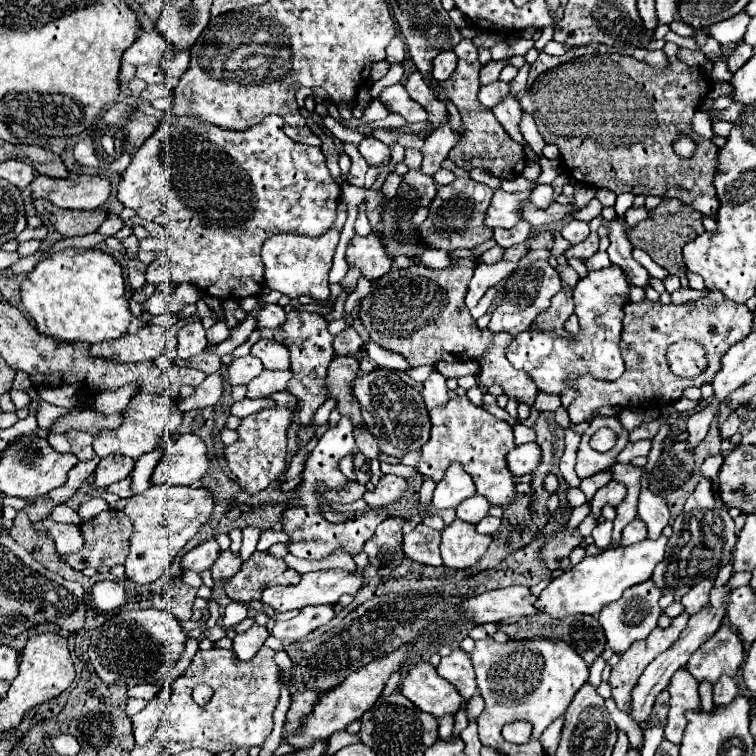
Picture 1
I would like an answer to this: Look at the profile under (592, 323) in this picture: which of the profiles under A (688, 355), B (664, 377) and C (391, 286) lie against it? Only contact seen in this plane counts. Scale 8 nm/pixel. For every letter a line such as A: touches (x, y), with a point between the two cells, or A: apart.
A: apart
B: touches (620, 353)
C: touches (518, 368)

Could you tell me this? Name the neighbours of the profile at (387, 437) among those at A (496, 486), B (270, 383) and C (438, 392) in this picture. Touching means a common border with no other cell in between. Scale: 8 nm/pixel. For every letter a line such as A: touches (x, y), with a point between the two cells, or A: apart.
A: touches (429, 431)
B: apart
C: touches (423, 401)

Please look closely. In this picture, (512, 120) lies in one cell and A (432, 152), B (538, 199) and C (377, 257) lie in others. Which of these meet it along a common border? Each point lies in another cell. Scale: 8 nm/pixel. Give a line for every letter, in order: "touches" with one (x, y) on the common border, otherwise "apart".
A: apart
B: apart
C: apart

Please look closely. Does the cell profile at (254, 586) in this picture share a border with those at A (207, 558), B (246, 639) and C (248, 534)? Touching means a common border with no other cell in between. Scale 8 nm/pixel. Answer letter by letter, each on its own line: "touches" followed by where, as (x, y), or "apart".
A: apart
B: apart
C: touches (250, 556)

